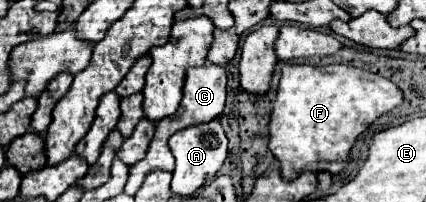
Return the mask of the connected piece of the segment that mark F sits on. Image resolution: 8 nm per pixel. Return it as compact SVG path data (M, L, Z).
M283 66L277 98L273 102L271 122L269 122L269 150L281 164L281 176L285 180L295 180L301 172L331 172L343 170L349 160L349 150L355 138L381 114L387 114L403 102L401 90L387 78L353 66Z

